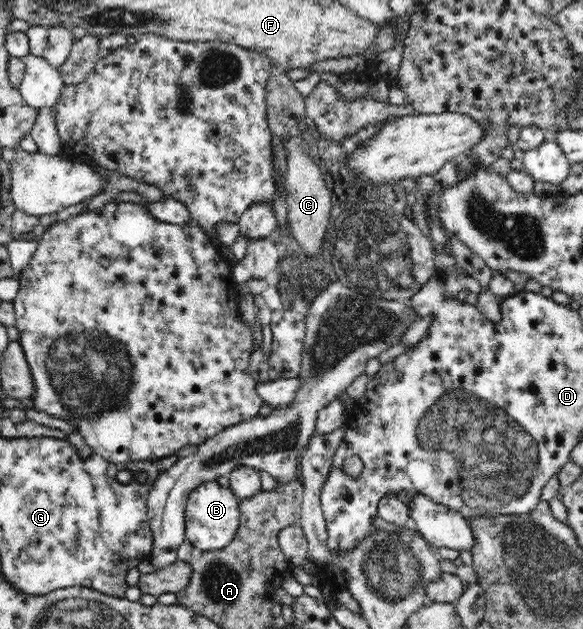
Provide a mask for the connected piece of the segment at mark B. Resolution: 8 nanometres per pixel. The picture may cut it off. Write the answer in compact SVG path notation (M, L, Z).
M217 481L200 484L190 493L185 511L187 545L194 549L195 553L223 549L237 537L240 524L239 504L230 487L220 486Z

